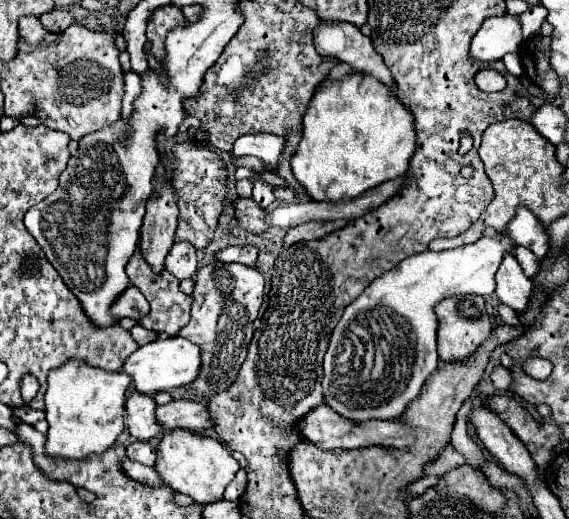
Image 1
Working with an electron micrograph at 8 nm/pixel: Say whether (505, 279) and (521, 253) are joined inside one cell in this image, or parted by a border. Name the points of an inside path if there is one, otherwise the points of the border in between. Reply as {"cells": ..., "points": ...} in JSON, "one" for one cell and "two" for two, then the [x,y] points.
{"cells":"two","points":[[513,253],[514,258],[522,267],[524,274],[526,274],[528,278],[532,279]]}

